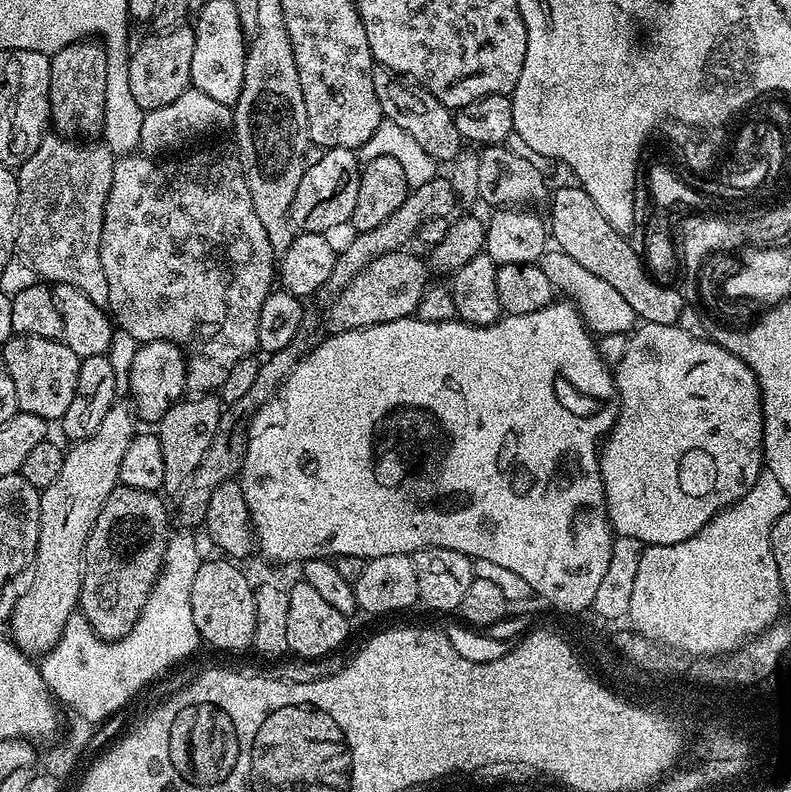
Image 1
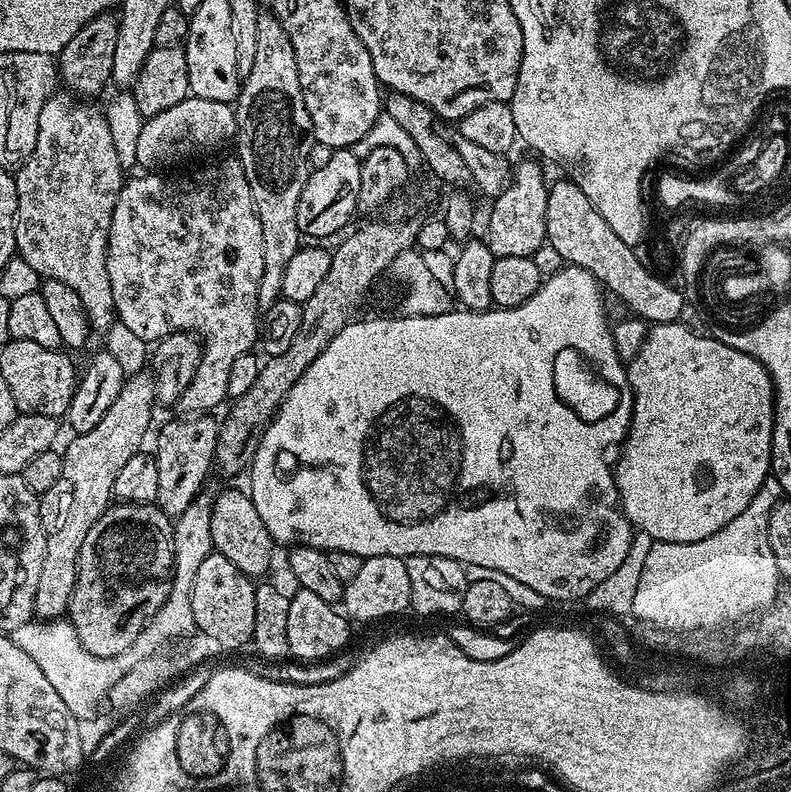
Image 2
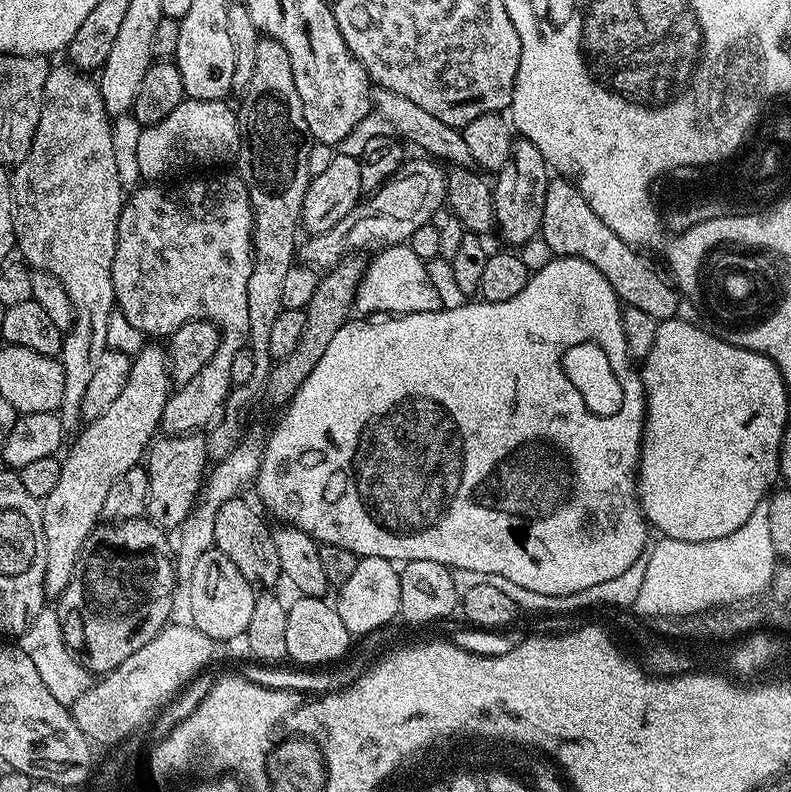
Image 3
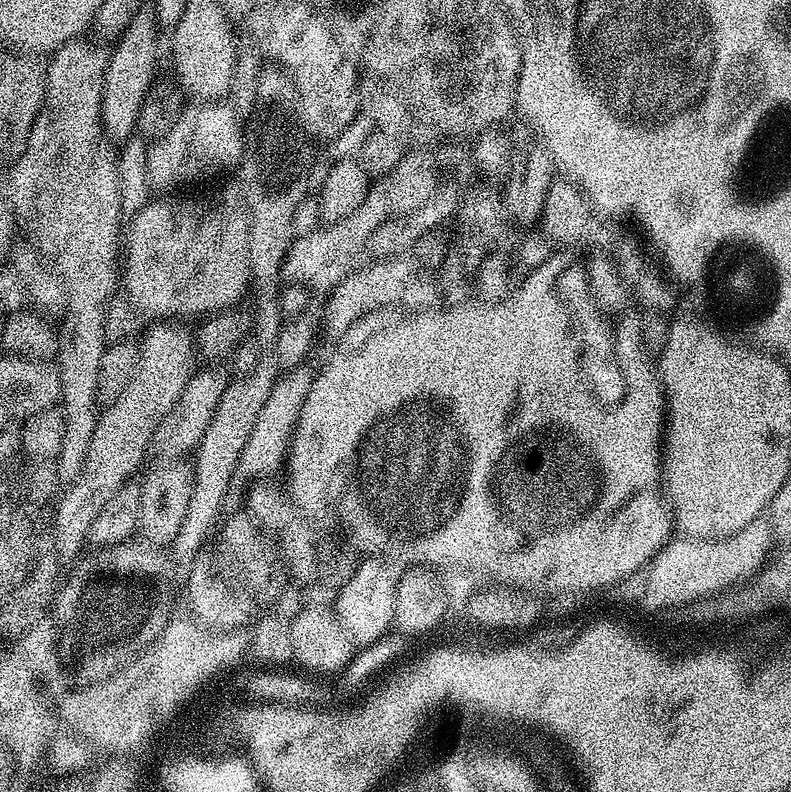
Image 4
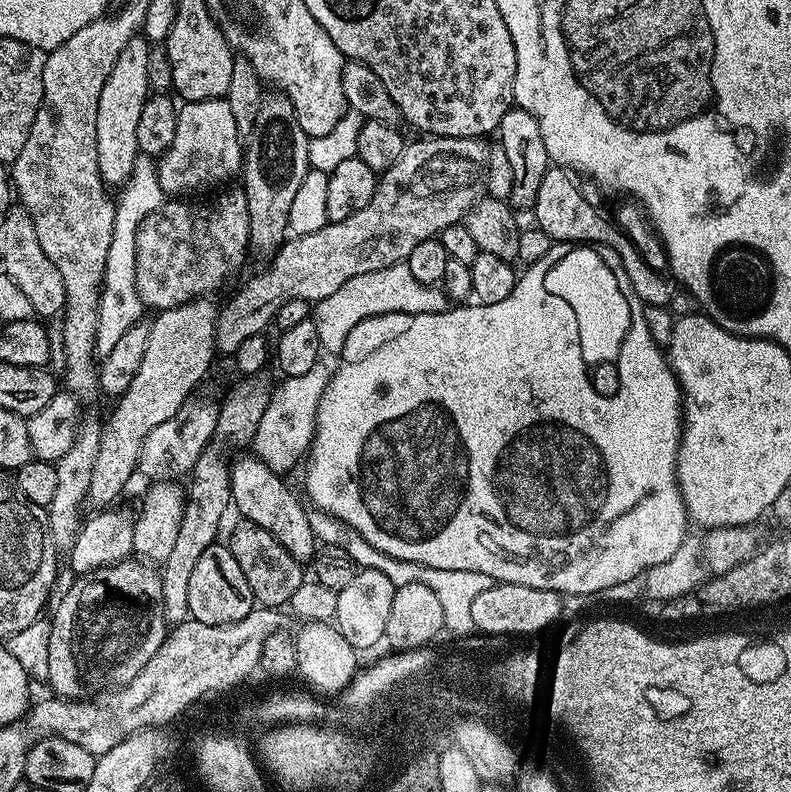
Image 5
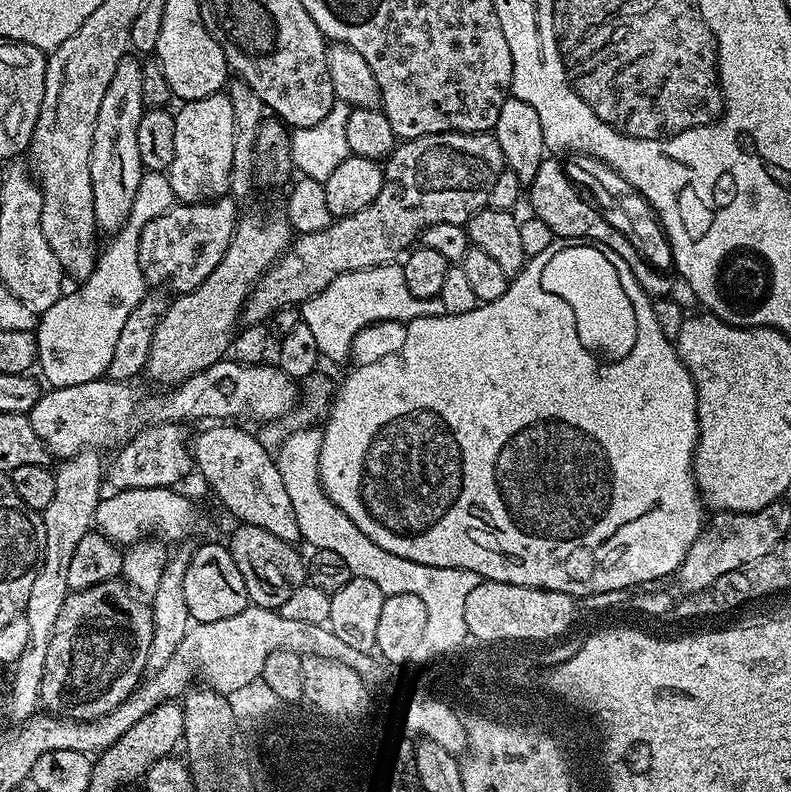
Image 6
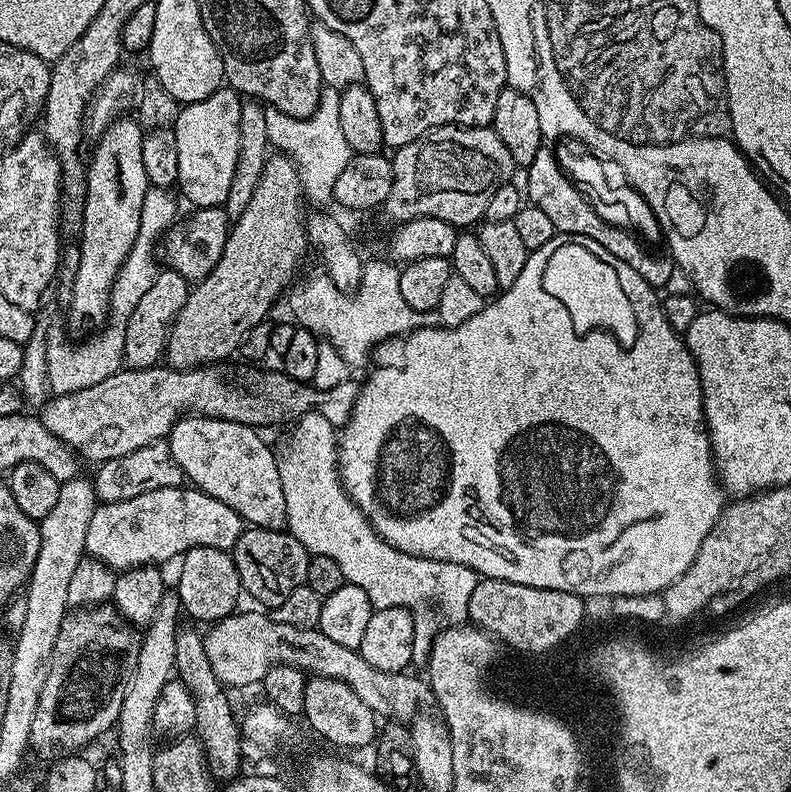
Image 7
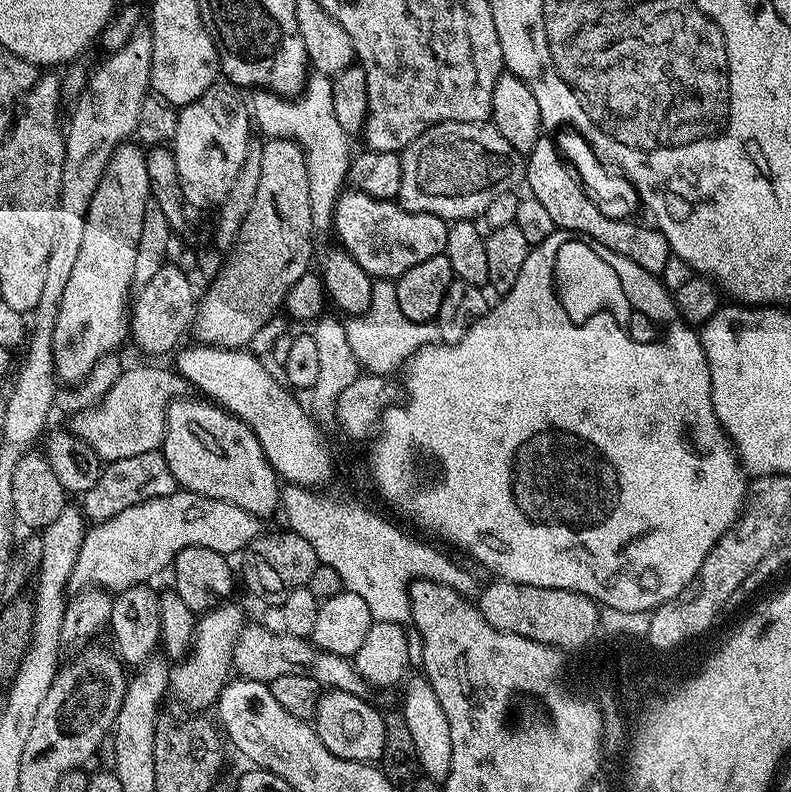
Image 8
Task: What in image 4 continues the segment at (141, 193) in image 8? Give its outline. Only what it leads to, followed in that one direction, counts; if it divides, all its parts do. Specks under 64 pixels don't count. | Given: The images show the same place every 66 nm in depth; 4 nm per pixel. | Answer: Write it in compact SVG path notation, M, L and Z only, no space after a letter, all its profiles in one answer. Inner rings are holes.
M141 10L132 15L126 30L111 45L102 86L102 122L104 135L109 141L124 142L136 132L142 98L146 98L158 76L154 62L154 42L157 35L155 11Z

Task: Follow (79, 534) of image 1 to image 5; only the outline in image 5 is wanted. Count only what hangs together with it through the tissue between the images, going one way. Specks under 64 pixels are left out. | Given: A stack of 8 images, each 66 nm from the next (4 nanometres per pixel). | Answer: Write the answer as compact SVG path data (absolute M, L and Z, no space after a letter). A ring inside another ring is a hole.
M197 298L186 302L182 306L174 306L173 308L165 308L155 313L156 321L151 321L148 329L148 338L146 340L146 355L142 358L142 366L138 366L138 374L134 374L134 382L130 382L130 386L122 393L121 396L115 401L116 410L113 412L112 417L103 425L100 434L100 445L98 446L98 458L94 462L94 470L90 474L90 490L88 491L87 503L93 504L93 509L104 510L113 503L112 500L124 487L128 484L128 479L133 475L134 477L138 472L138 465L140 462L140 451L142 450L142 442L146 438L146 434L150 434L150 430L154 430L154 426L162 426L162 422L166 422L166 418L174 418L174 414L178 414L178 410L185 402L193 395L192 392L204 380L204 375L212 368L212 359L218 356L216 351L216 317L218 315L218 304L212 301L212 298Z

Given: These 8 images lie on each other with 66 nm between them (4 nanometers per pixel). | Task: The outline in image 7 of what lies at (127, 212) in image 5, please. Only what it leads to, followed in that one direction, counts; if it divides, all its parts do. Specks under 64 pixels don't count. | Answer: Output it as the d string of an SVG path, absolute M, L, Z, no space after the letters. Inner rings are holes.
M149 187L146 198L142 198L142 218L138 226L138 238L134 238L134 246L130 246L130 254L126 254L126 262L122 262L122 266L114 278L114 286L110 290L110 298L108 299L108 315L104 327L99 329L95 334L81 339L84 340L81 344L71 344L64 337L65 329L63 327L61 327L62 329L55 328L55 326L49 327L48 341L46 342L46 370L48 371L49 389L55 395L65 396L66 394L74 394L78 390L86 390L86 386L98 386L98 382L103 382L105 378L110 378L125 367L124 343L126 342L126 322L130 322L130 314L134 314L134 306L138 306L138 302L146 295L146 290L150 290L150 286L154 283L158 265L152 261L152 255L155 252L157 255L158 245L163 241L164 233L178 219L178 213L176 213L177 197L175 195L172 197L172 194L167 188Z

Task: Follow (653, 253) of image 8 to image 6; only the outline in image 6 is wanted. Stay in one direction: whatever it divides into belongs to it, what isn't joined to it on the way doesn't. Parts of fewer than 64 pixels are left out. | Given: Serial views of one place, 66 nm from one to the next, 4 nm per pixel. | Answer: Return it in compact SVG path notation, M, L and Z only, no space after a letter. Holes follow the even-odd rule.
M546 158L542 162L542 166L538 166L538 174L534 174L534 182L527 185L526 200L532 203L531 215L546 222L546 226L550 228L556 238L563 241L589 240L614 250L614 254L618 254L618 258L622 258L622 262L626 262L626 266L630 266L630 274L634 274L638 286L642 286L642 290L647 296L667 297L672 280L665 273L647 264L642 258L642 254L638 254L638 250L634 250L634 246L630 246L630 242L626 242L626 238L622 234L618 234L618 230L614 230L614 226L610 226L610 222L606 222L606 218L602 218L600 209L596 207L595 203L585 199L581 189L577 188L572 179L564 173L563 163L559 159L556 161Z

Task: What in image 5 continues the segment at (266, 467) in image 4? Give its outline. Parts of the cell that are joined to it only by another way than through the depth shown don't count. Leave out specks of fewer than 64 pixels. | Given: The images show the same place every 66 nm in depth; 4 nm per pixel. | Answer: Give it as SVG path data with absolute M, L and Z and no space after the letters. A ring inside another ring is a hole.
M321 349L318 361L305 374L287 376L275 385L250 445L256 458L268 468L286 474L303 459L315 436L318 402L341 363L339 353Z

